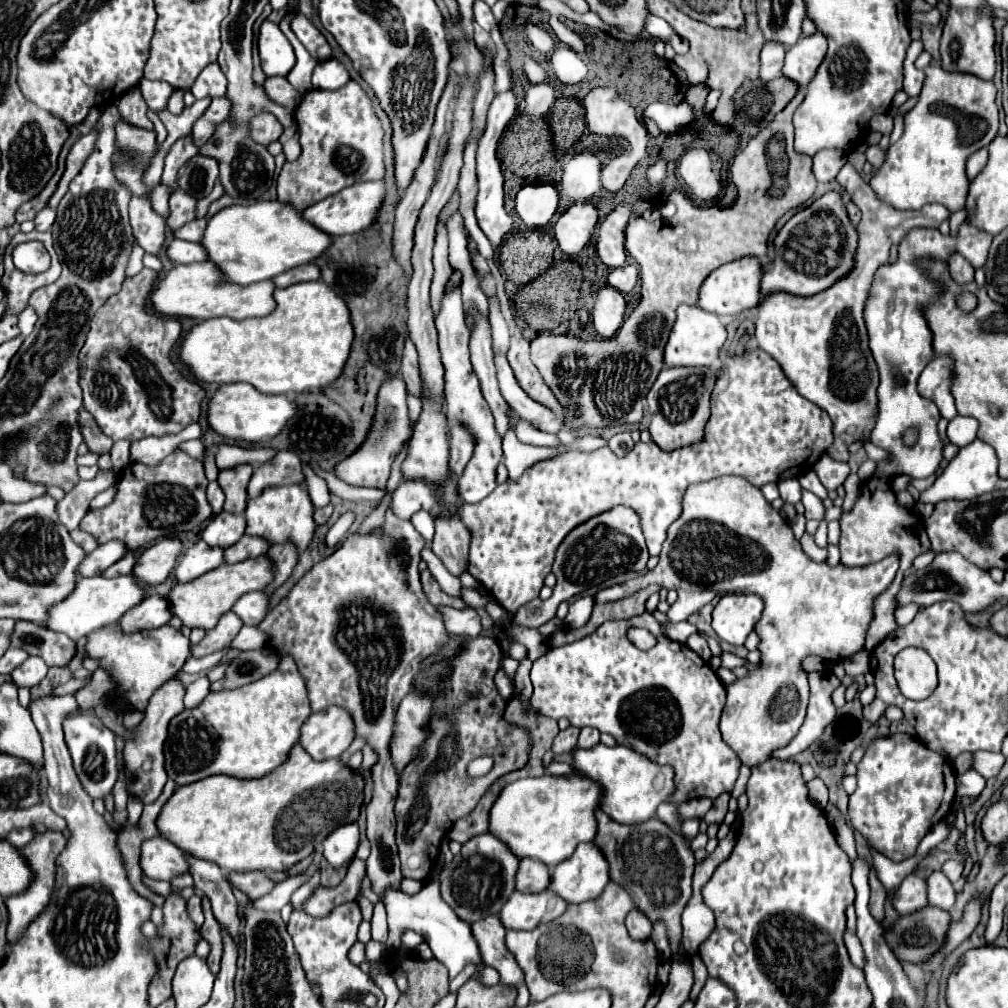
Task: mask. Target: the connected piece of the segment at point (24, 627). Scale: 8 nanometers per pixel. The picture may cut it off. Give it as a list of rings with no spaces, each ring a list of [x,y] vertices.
[[[16,621],[14,633],[10,635],[10,647],[20,647],[30,655],[42,657],[48,667],[64,667],[76,651],[76,643],[64,633],[54,633],[30,621]]]

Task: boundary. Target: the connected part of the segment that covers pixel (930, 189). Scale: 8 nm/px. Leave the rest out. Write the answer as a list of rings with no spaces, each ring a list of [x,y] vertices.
[[[930,65],[920,101],[906,113],[904,123],[904,135],[892,143],[880,171],[870,179],[874,193],[898,211],[922,209],[928,203],[940,203],[950,211],[964,209],[970,189],[966,161],[998,135],[1000,119],[994,83],[974,75],[946,73],[938,65]]]

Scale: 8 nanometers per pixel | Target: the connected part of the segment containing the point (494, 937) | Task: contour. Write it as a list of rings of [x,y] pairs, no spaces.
[[[490,915],[472,923],[472,933],[482,951],[484,965],[494,967],[500,973],[500,983],[510,987],[522,985],[524,973],[518,967],[518,961],[514,961],[514,955],[506,949],[506,929],[502,929],[498,915]]]

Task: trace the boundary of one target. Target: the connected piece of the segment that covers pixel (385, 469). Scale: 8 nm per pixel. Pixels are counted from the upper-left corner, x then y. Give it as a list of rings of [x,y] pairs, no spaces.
[[[394,377],[380,387],[376,417],[374,417],[372,429],[370,429],[364,445],[358,449],[358,453],[354,453],[352,457],[348,457],[336,465],[336,477],[350,485],[384,489],[388,475],[390,475],[390,465],[392,465],[394,457],[400,453],[402,443],[406,439],[410,439],[410,435],[412,435],[412,429],[408,423],[408,409],[406,409],[406,385],[400,377]]]

